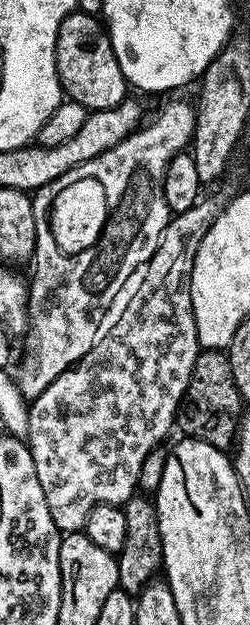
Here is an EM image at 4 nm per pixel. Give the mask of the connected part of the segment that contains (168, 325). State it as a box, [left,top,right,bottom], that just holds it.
[17,106,228,533]

